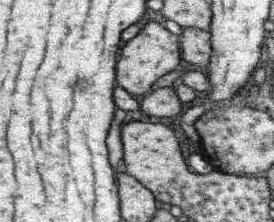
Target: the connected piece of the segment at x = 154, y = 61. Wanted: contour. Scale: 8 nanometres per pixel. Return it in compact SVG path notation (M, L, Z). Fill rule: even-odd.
M148 21L142 33L129 41L123 49L122 59L118 65L118 83L135 95L148 95L152 85L166 73L174 71L180 63L178 37L155 21Z

